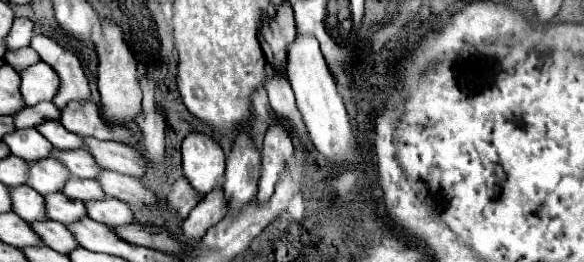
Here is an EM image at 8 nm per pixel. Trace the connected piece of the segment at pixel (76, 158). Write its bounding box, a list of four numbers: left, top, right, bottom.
[54,149,100,179]

